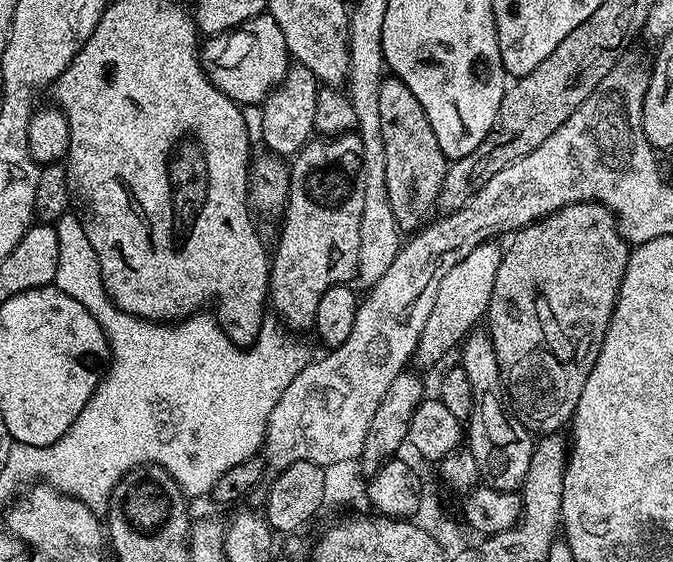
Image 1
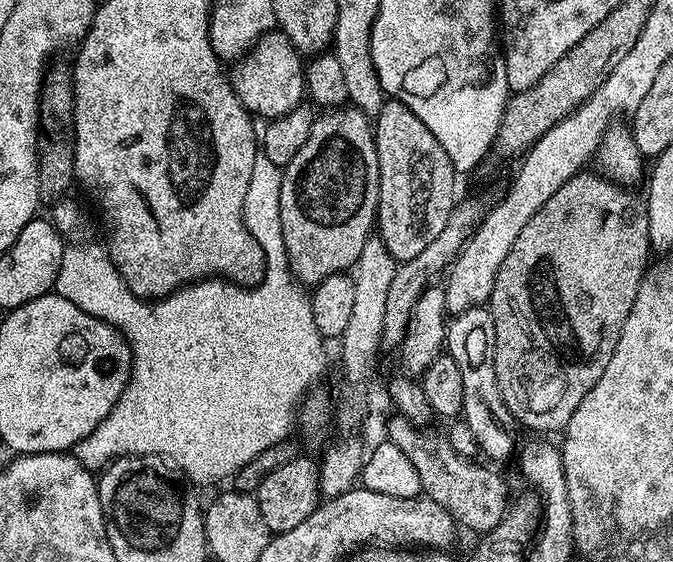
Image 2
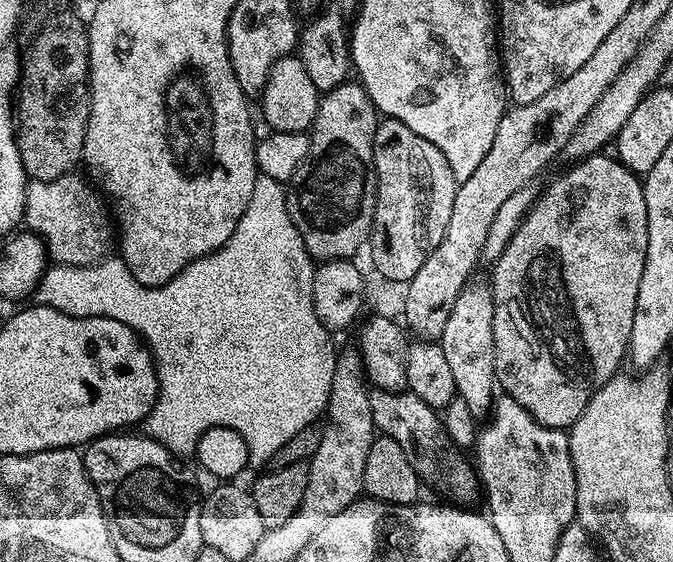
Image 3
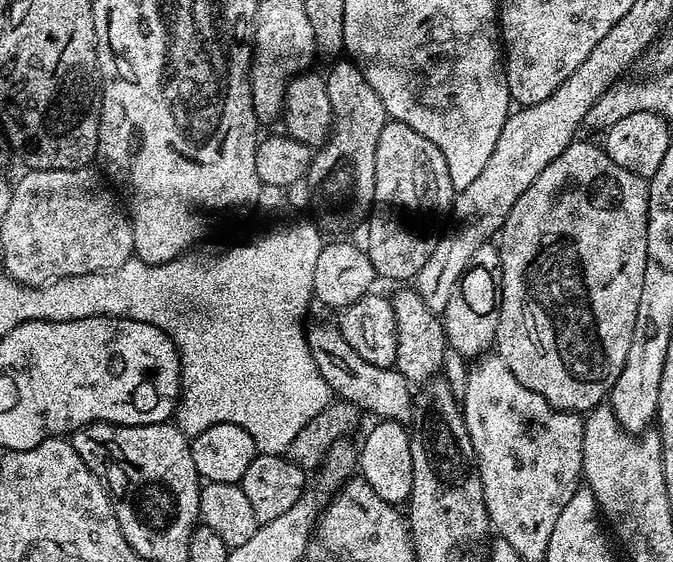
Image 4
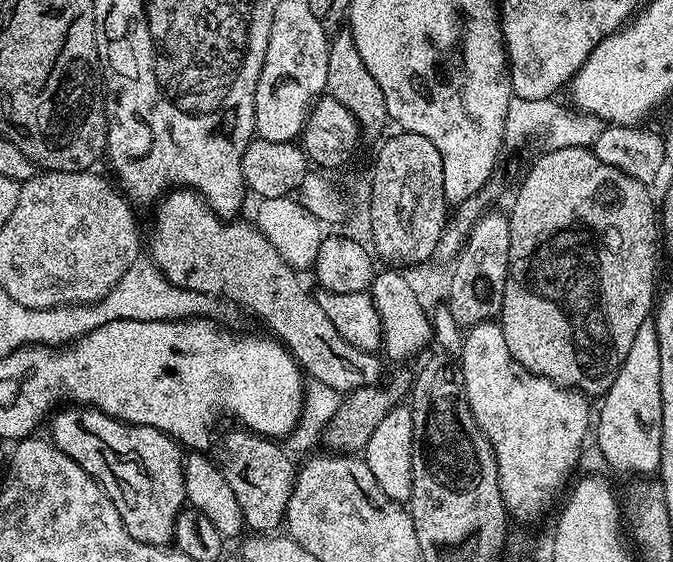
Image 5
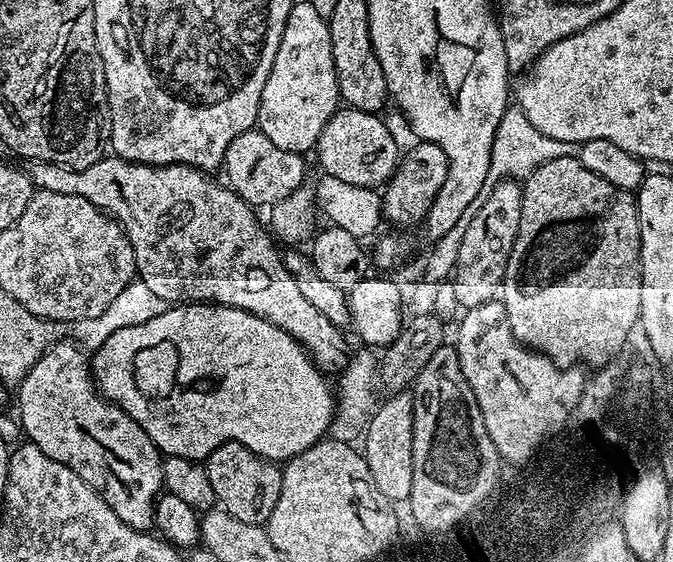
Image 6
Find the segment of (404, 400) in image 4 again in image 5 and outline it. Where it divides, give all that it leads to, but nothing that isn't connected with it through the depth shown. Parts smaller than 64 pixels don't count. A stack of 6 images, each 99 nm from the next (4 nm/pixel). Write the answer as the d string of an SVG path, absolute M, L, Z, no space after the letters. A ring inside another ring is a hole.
M195 190L169 191L160 202L156 208L156 221L152 224L150 259L171 284L191 292L201 292L203 296L229 296L234 303L249 308L256 316L261 316L273 328L271 331L279 337L284 347L295 356L296 363L315 383L330 386L339 394L381 383L381 357L350 346L350 342L346 342L346 338L342 338L342 334L334 330L334 322L326 318L326 310L318 306L315 295L311 291L308 293L300 285L300 280L296 277L299 276L297 269L285 262L282 254L257 225L255 228L254 225L240 220L241 218L232 218L225 222Z

